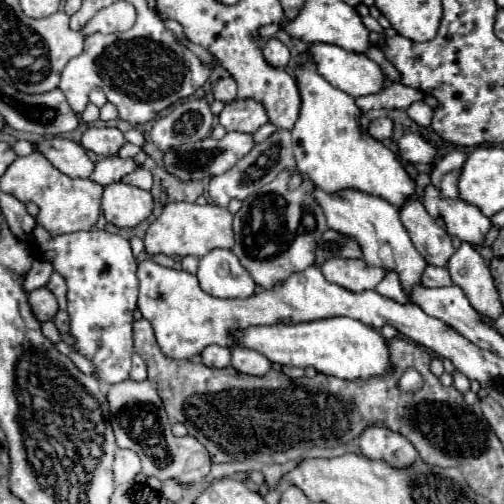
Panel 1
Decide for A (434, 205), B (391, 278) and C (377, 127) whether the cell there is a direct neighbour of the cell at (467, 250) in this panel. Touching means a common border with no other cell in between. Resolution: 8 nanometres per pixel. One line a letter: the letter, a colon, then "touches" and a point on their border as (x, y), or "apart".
A: touches (469, 243)
B: apart
C: apart

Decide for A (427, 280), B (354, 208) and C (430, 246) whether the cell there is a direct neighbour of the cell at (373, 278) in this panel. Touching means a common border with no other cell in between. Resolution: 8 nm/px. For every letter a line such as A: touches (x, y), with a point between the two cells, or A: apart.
A: apart
B: touches (374, 265)
C: apart

